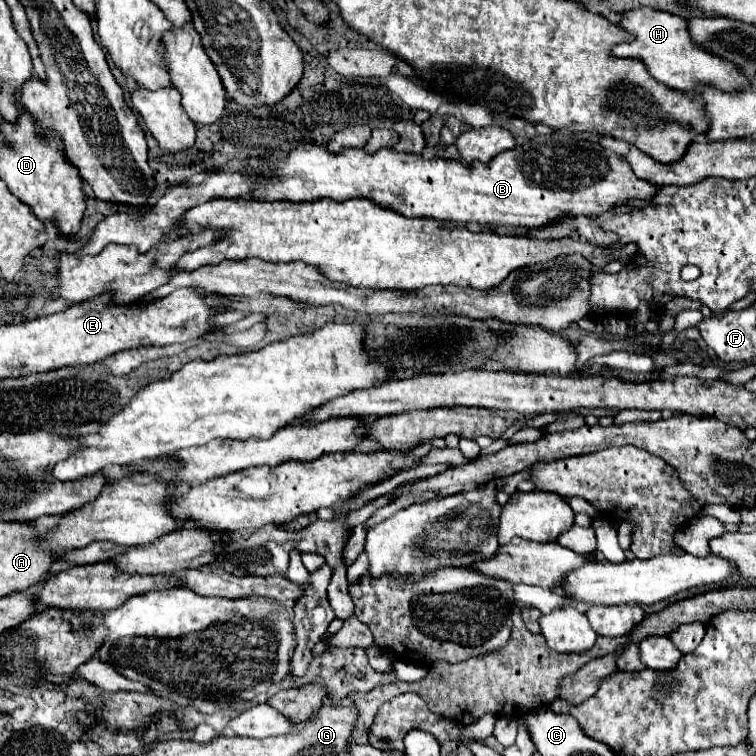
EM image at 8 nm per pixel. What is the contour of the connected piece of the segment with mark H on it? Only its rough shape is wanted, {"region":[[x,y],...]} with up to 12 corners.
{"region":[[622,12],[632,40],[612,56],[640,60],[658,82],[738,90],[732,64],[694,46],[680,16]]}

